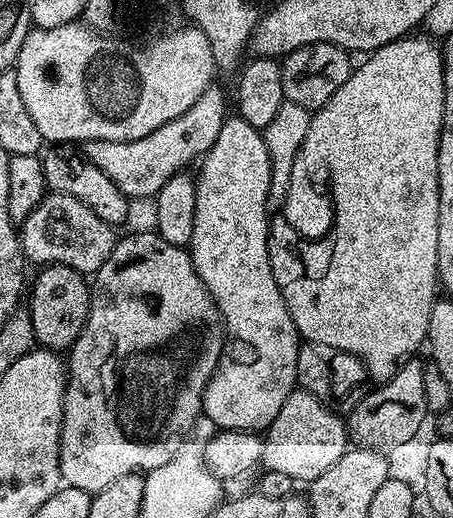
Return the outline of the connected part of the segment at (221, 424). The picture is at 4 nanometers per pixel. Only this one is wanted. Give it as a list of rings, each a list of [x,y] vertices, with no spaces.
[[[231,114],[224,121],[224,125],[220,125],[220,134],[216,137],[212,149],[206,152],[200,166],[202,168],[199,169],[198,175],[196,174],[195,221],[192,225],[188,250],[192,261],[196,265],[196,273],[200,273],[200,281],[204,281],[212,301],[216,301],[216,305],[220,309],[222,322],[226,324],[226,344],[222,350],[218,368],[216,368],[213,377],[210,378],[206,386],[206,392],[202,398],[202,409],[205,415],[212,417],[215,428],[224,431],[253,431],[258,433],[269,427],[272,420],[280,413],[280,405],[284,405],[286,398],[296,390],[298,381],[296,377],[296,353],[300,346],[298,330],[284,305],[284,297],[282,296],[282,290],[276,285],[276,277],[272,277],[272,265],[268,257],[268,233],[270,232],[271,216],[267,212],[266,202],[268,201],[268,185],[272,181],[272,161],[268,157],[265,134],[259,128],[248,125],[248,121],[244,121],[241,115]]]

